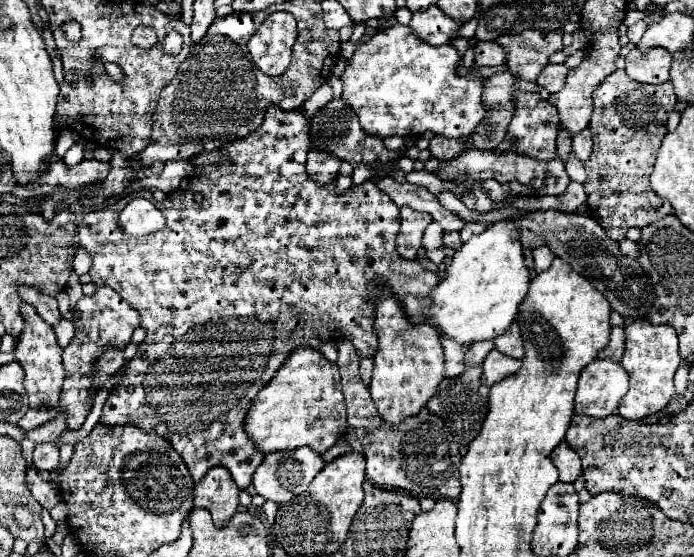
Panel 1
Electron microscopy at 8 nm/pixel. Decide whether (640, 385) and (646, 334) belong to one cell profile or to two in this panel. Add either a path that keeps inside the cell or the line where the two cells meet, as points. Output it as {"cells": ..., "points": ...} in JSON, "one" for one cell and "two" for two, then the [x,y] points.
{"cells":"one","points":[[663,364]]}

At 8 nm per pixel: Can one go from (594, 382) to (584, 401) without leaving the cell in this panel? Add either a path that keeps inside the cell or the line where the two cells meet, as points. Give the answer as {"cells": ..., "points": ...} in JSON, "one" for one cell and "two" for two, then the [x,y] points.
{"cells":"one","points":[[589,395]]}

